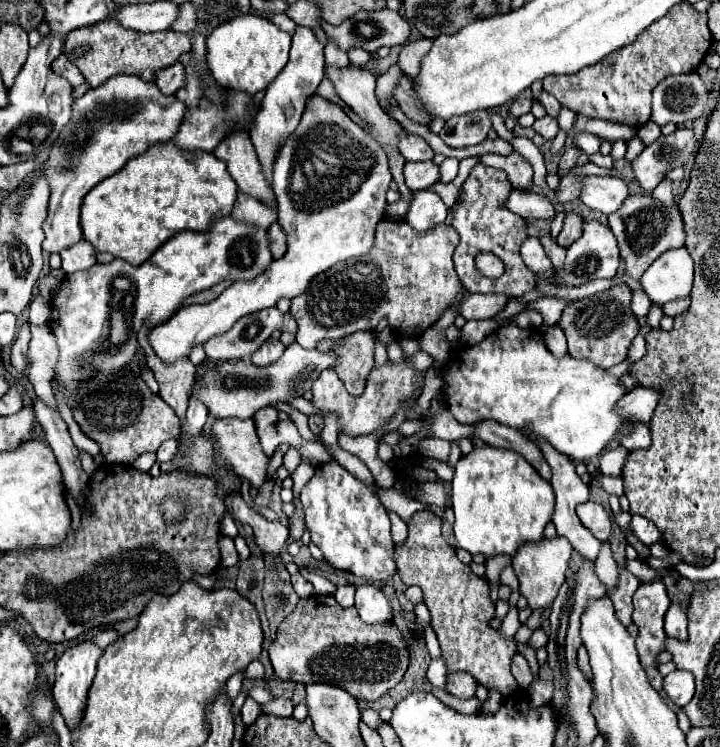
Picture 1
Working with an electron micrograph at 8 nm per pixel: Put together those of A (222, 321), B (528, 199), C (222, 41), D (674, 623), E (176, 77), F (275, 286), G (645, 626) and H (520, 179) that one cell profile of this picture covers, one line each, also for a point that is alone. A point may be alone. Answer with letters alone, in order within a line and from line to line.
A F
B
C
D
E
G
H

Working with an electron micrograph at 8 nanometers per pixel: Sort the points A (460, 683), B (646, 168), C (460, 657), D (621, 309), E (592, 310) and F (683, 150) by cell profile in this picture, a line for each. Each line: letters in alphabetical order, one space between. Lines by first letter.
A
B F
C
D E

